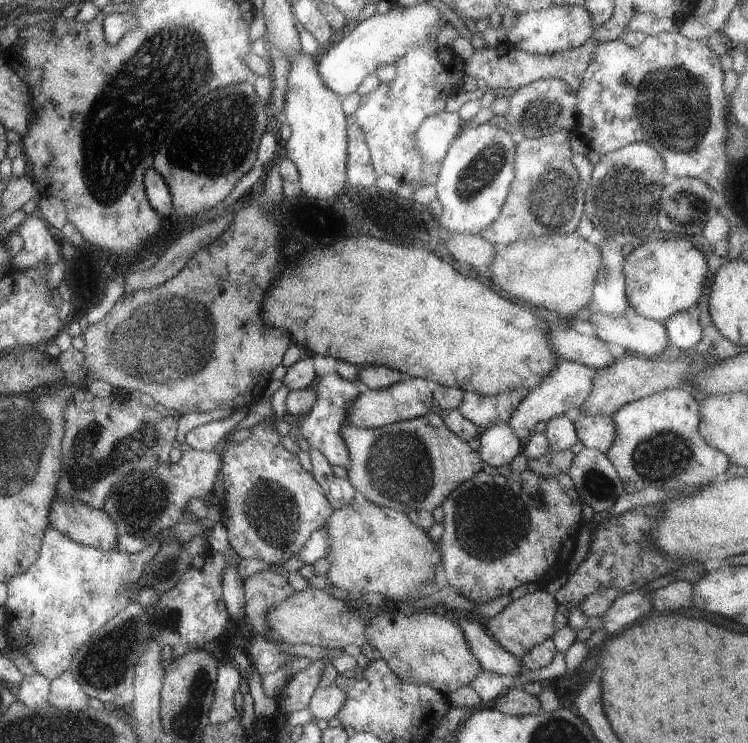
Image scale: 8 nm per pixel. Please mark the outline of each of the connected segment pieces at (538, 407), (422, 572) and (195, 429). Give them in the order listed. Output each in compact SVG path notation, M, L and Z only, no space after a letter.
M561 360L548 372L548 375L541 382L529 390L525 398L517 405L517 408L506 420L507 426L523 445L533 433L537 422L547 422L554 416L563 414L569 409L579 409L579 405L587 398L588 391L592 387L592 378L595 369L586 367L575 361Z
M351 501L349 504L334 511L326 518L324 530L328 538L329 548L325 556L329 563L327 570L327 580L334 587L339 586L343 590L353 590L353 592L377 592L377 596L385 596L389 600L399 600L403 605L403 598L412 594L417 596L427 596L439 585L441 579L441 553L438 544L423 530L415 526L406 515L406 512L398 511L391 507L382 507L373 504L371 501L357 502Z
M237 409L236 413L228 418L209 421L200 426L193 426L185 434L185 442L192 448L200 451L217 450L225 444L230 429L246 416L246 411Z

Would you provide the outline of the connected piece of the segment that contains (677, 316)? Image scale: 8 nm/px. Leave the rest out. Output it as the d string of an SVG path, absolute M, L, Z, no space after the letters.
M693 305L684 311L675 311L662 322L668 342L675 345L679 352L689 352L699 342L701 328L697 317L698 309Z

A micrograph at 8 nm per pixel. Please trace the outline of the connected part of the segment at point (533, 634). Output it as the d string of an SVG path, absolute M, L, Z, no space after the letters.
M537 589L534 592L524 594L520 598L511 600L496 615L482 620L482 622L484 629L490 634L491 638L503 650L519 659L530 648L553 636L555 632L553 618L555 618L557 605L558 602L555 600L554 594L545 589Z

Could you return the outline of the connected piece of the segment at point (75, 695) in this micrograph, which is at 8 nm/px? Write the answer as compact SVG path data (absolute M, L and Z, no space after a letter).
M63 671L49 681L47 702L62 711L81 710L87 706L88 696L81 690L69 671Z

